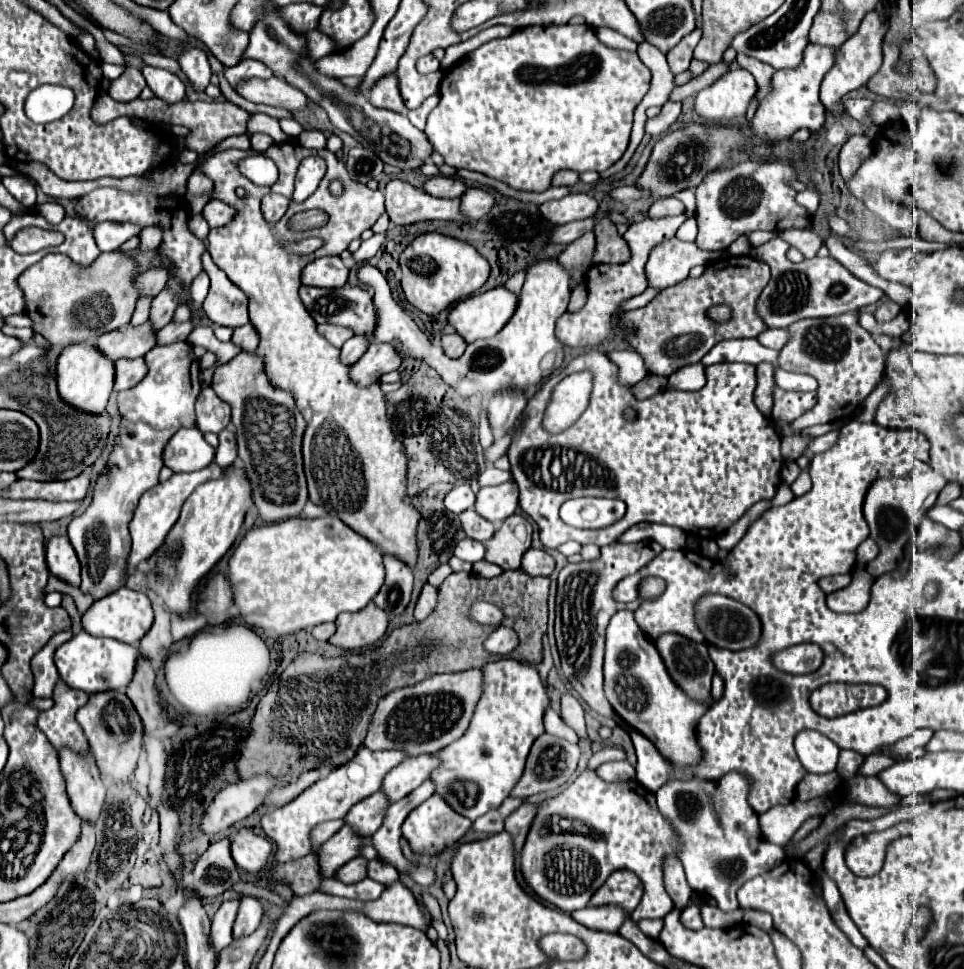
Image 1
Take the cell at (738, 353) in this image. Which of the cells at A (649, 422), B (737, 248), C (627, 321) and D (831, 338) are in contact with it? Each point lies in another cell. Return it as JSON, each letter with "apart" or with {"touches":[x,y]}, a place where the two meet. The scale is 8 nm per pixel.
{"A":{"touches":[731,362]},"B":"apart","C":{"touches":[726,339]},"D":{"touches":[776,358]}}

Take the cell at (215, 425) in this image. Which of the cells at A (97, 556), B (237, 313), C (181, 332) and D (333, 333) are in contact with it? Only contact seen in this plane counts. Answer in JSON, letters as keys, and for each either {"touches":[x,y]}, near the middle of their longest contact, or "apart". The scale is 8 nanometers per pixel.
{"A":{"touches":[194,408]},"B":"apart","C":"apart","D":"apart"}

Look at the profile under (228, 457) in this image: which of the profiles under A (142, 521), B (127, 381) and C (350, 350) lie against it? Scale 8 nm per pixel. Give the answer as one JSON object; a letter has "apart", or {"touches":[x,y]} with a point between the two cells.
{"A":{"touches":[218,465]},"B":"apart","C":"apart"}

